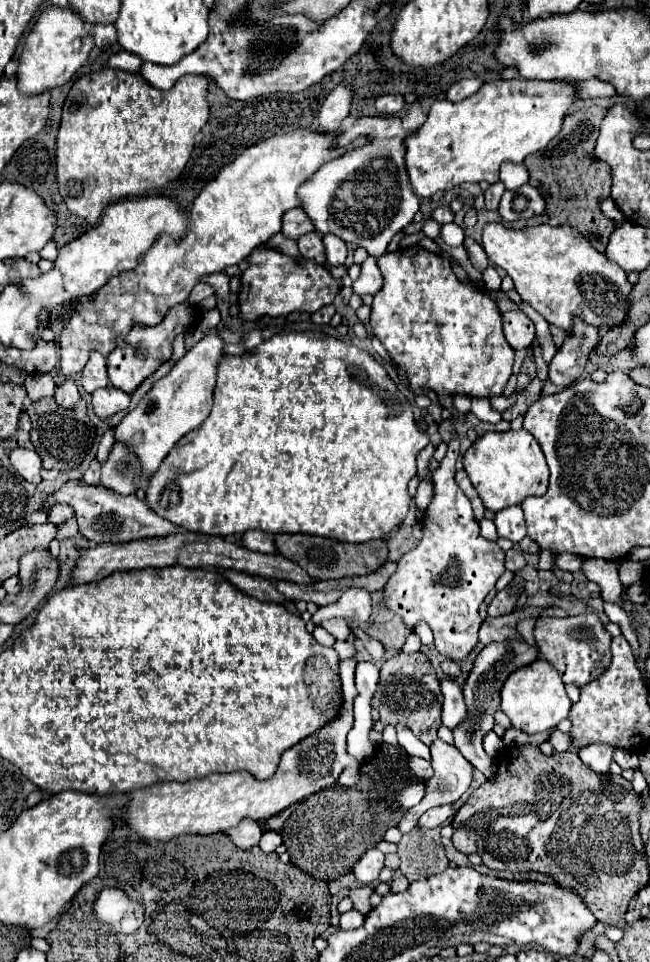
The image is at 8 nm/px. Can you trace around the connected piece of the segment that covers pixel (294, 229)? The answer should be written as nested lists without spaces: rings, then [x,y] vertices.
[[[295,207],[291,211],[287,211],[283,215],[283,227],[281,227],[281,233],[289,239],[299,239],[301,235],[313,231],[311,227],[311,221],[307,219],[307,215],[303,215],[303,209],[301,207]]]

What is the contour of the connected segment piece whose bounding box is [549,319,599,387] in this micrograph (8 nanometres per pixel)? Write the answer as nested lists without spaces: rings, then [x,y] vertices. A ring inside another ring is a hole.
[[[575,319],[575,331],[549,363],[549,381],[553,385],[567,387],[581,377],[587,353],[597,345],[597,333],[597,327],[587,327],[587,323],[579,323],[579,319]]]

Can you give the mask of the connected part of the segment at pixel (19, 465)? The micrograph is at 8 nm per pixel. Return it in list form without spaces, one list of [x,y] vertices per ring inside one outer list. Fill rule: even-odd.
[[[15,449],[11,451],[11,463],[19,475],[29,483],[41,483],[41,457],[33,449]]]

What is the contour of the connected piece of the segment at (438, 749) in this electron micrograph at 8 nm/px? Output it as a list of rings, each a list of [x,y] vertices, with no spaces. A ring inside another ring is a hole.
[[[437,739],[437,741],[431,745],[431,765],[433,765],[435,775],[433,775],[429,781],[425,781],[425,795],[423,795],[421,803],[415,805],[415,807],[411,807],[411,809],[401,817],[401,821],[399,821],[399,825],[397,825],[397,827],[401,829],[401,833],[409,833],[413,827],[417,827],[419,817],[421,817],[427,809],[439,807],[439,805],[447,805],[447,803],[455,803],[455,801],[469,789],[469,785],[471,785],[471,771],[473,771],[471,763],[467,763],[467,759],[465,759],[453,745],[447,745],[447,743],[443,743],[441,739]]]

